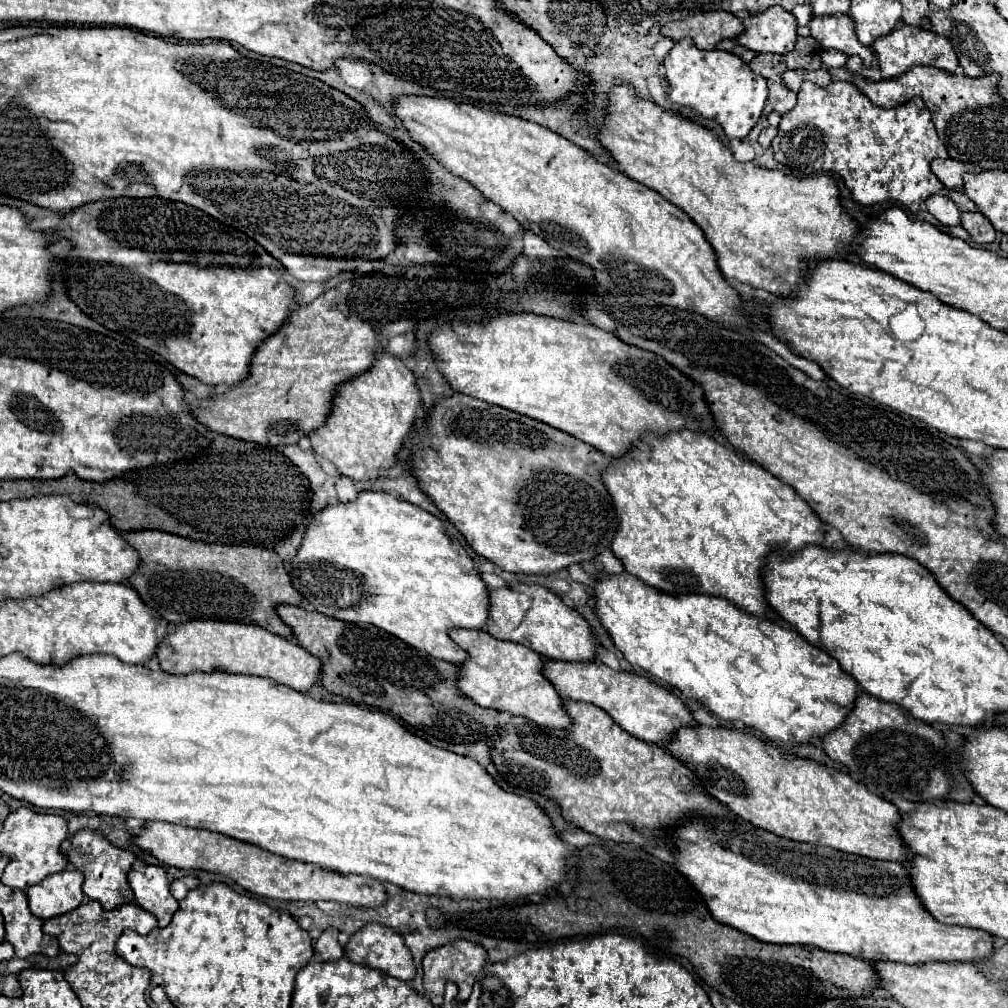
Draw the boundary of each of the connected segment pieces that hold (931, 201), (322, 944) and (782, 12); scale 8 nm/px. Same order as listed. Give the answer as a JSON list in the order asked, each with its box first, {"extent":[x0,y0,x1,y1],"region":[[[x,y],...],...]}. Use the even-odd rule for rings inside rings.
[{"extent":[925,194,959,226],"region":[[[933,194],[925,200],[927,212],[943,226],[957,226],[959,224],[959,210],[945,194]]]},{"extent":[315,928,343,962],"region":[[[329,928],[323,930],[323,934],[315,942],[315,960],[317,962],[335,962],[343,958],[343,948],[337,942],[337,930]]]},{"extent":[737,6,797,54],"region":[[[771,6],[761,14],[751,14],[743,20],[743,34],[737,42],[753,52],[787,54],[797,40],[797,24],[791,12],[781,6]]]}]

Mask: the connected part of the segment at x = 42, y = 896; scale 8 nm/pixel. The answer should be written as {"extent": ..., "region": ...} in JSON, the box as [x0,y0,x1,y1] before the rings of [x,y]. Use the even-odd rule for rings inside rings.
{"extent":[27,868,83,920],"region":[[[65,868],[53,876],[47,876],[43,882],[27,890],[29,910],[41,920],[71,912],[83,900],[81,884],[83,874],[75,868]]]}

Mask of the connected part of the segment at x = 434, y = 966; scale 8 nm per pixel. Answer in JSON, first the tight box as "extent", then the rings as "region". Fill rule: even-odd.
{"extent":[423,940,487,1006],"region":[[[455,940],[449,942],[441,948],[435,948],[431,952],[427,952],[427,956],[423,958],[423,986],[425,986],[425,996],[431,1000],[433,1006],[441,1006],[443,1004],[443,994],[445,994],[445,984],[451,980],[459,986],[459,1000],[465,1002],[471,996],[471,988],[473,982],[479,974],[479,970],[483,968],[487,960],[487,952],[483,946],[477,946],[475,942],[467,942],[467,940]]]}

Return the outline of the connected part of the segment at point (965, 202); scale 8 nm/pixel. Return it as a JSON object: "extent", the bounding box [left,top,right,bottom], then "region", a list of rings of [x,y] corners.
{"extent":[947,190,977,212],"region":[[[951,190],[951,192],[947,192],[947,196],[955,202],[955,206],[957,206],[961,212],[963,212],[963,210],[973,210],[973,212],[977,210],[977,206],[975,206],[975,204],[965,196],[965,194],[961,194],[961,192]]]}

